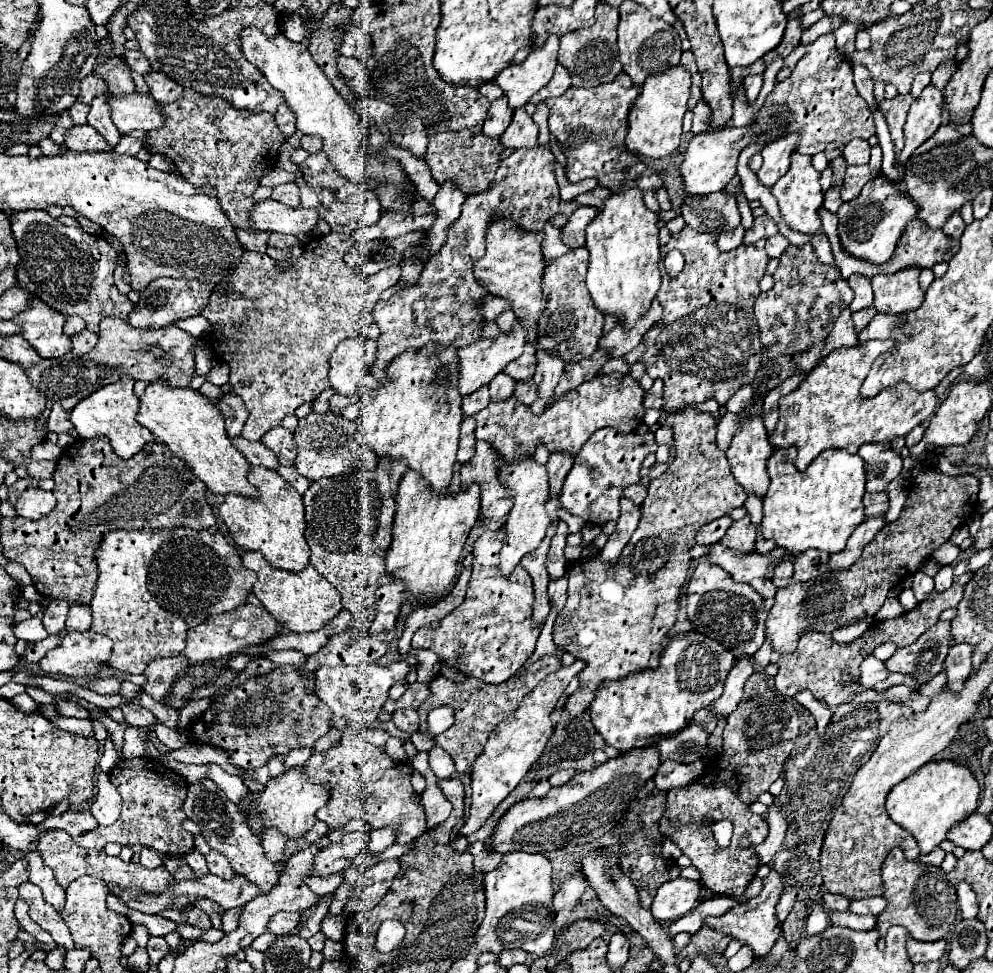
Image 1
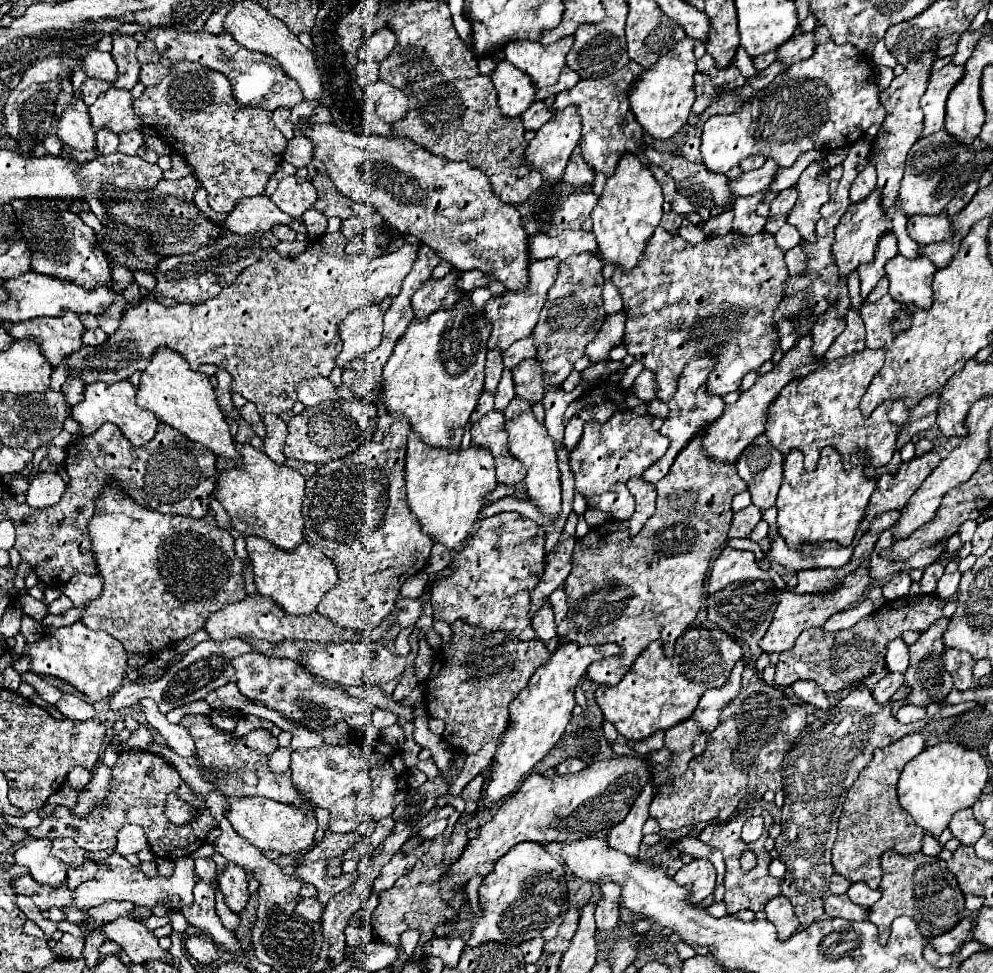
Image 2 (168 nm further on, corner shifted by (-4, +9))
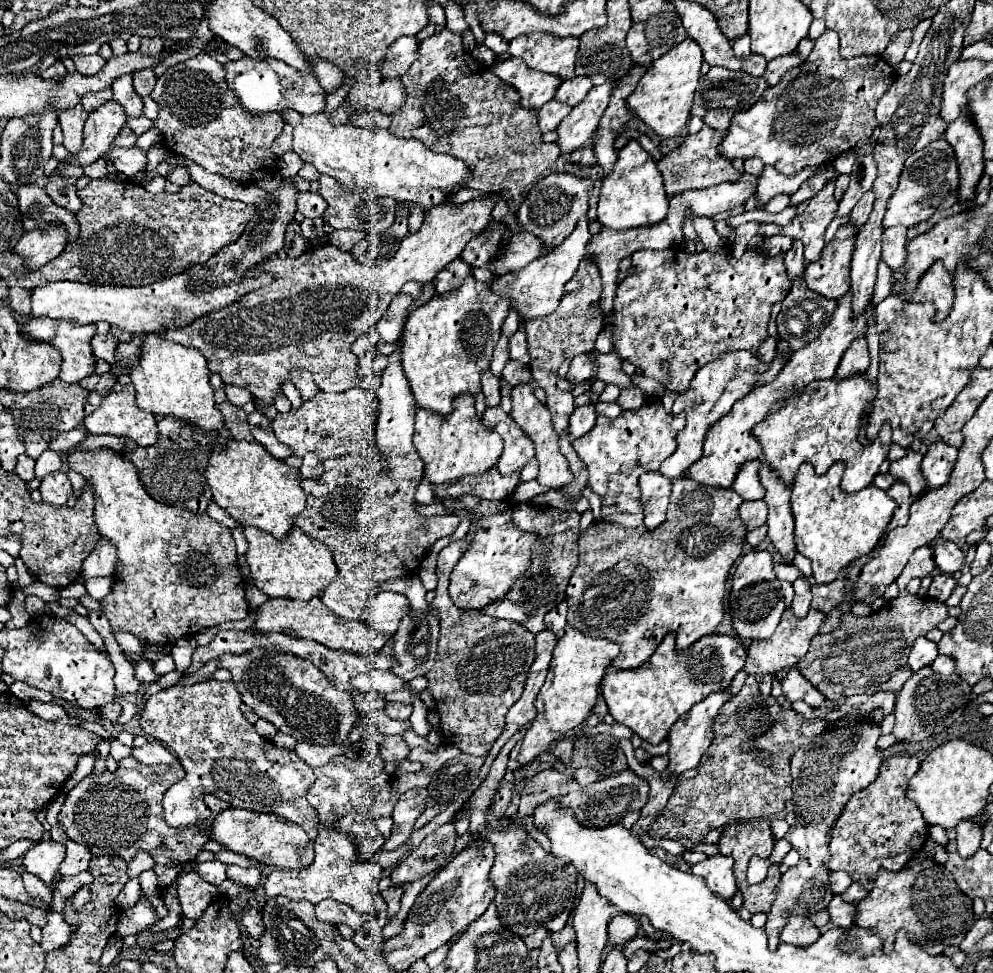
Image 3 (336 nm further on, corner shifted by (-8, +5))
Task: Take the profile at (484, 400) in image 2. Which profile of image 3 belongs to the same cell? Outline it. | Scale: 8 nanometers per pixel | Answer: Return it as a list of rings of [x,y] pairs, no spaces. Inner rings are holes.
[[[484,373],[482,393],[486,397],[486,405],[496,407],[500,403],[500,379],[496,379],[492,373]]]

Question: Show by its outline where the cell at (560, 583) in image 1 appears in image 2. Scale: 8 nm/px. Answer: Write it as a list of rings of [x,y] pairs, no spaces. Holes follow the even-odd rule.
[[[556,589],[556,591],[550,595],[548,603],[550,603],[550,605],[552,605],[552,609],[554,609],[554,619],[556,619],[556,625],[558,625],[558,623],[566,617],[566,611],[568,611],[564,589]]]

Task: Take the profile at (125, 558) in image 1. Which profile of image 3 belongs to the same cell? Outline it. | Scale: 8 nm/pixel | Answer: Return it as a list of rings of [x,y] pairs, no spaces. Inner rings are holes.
[[[112,449],[70,453],[68,467],[92,483],[98,533],[106,537],[118,553],[112,591],[100,599],[100,611],[108,617],[114,631],[128,631],[142,643],[172,647],[180,637],[194,637],[202,629],[248,615],[242,577],[236,565],[236,547],[228,527],[210,519],[206,513],[194,515],[186,509],[174,509],[154,501],[138,481],[136,467]]]

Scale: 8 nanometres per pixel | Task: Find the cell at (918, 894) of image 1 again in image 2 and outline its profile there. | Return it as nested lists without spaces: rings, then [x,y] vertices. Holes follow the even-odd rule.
[[[886,851],[882,855],[880,867],[882,881],[878,891],[882,893],[882,897],[868,909],[868,921],[872,921],[878,927],[882,945],[888,941],[892,921],[900,915],[912,917],[926,939],[942,935],[962,921],[964,893],[960,891],[956,877],[948,871],[946,861],[938,857],[926,857],[922,853],[898,855],[894,851]]]

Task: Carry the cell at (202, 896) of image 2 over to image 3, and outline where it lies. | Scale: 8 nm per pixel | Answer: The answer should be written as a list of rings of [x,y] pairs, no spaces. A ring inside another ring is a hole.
[[[196,871],[182,873],[178,879],[178,897],[182,903],[184,917],[198,921],[208,905],[218,895],[218,887],[204,881]]]

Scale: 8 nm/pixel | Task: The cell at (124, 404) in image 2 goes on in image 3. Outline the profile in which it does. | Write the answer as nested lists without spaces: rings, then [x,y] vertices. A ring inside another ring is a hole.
[[[116,383],[108,395],[90,393],[88,403],[94,407],[94,411],[84,419],[84,427],[88,429],[90,435],[104,435],[104,433],[120,435],[120,437],[128,437],[136,441],[142,447],[150,447],[158,437],[156,419],[152,413],[140,411],[134,399],[136,399],[136,389],[132,385],[120,385],[120,383]]]

